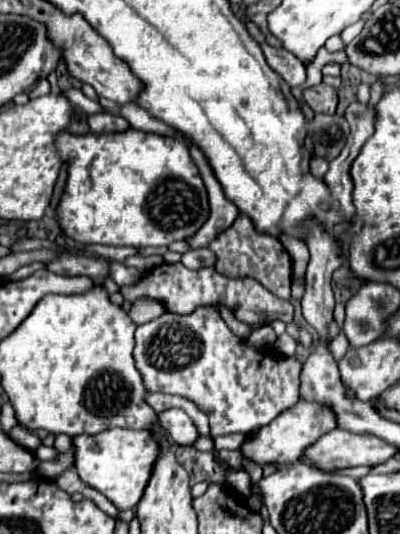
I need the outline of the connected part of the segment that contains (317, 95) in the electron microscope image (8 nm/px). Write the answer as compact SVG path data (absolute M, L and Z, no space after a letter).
M325 83L305 89L303 99L315 113L329 113L329 115L335 113L337 101L339 101L337 91L333 87L329 87L329 85L325 85Z

